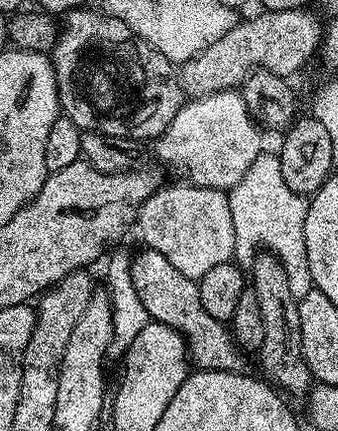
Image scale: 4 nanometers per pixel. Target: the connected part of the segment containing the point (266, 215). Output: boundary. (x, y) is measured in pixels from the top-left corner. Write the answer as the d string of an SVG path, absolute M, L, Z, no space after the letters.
M260 153L257 161L249 165L245 177L232 187L227 200L229 209L237 217L251 215L251 223L264 243L264 248L273 249L279 258L285 273L289 277L289 290L295 299L305 297L305 293L313 290L309 273L309 257L305 253L305 217L307 216L308 200L304 196L293 193L289 185L281 177L281 161L278 154Z

